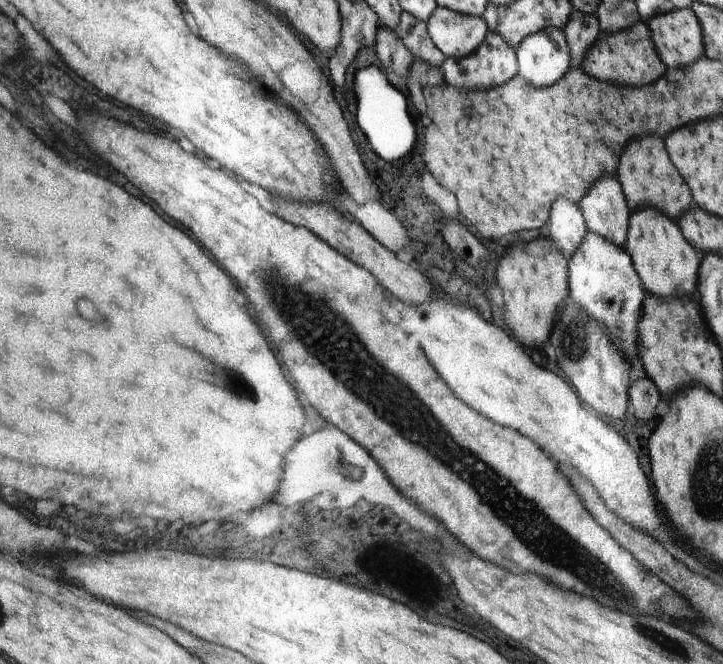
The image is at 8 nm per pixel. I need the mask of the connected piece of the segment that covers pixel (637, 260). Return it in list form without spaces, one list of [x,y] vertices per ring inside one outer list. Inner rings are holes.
[[[654,207],[632,211],[629,221],[624,249],[632,257],[646,293],[663,299],[686,298],[682,294],[692,294],[699,284],[698,266],[701,264],[679,224]]]

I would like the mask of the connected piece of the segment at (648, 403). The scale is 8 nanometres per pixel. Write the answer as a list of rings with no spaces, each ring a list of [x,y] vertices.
[[[648,376],[636,379],[633,386],[630,387],[630,404],[636,412],[636,418],[640,418],[644,422],[654,418],[654,414],[656,414],[654,410],[661,398],[662,395],[657,386]]]

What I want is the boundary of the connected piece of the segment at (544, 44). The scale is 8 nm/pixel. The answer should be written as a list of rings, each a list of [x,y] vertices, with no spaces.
[[[564,29],[559,33],[535,32],[516,49],[518,68],[522,68],[520,76],[534,86],[550,86],[572,67],[572,50]]]

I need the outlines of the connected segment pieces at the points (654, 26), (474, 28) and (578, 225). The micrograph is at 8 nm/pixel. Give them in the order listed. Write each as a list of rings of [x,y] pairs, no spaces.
[[[691,7],[652,15],[640,21],[647,24],[658,56],[664,61],[666,67],[688,67],[705,54],[704,29],[700,18]]]
[[[437,6],[430,15],[427,29],[440,52],[459,59],[472,55],[485,42],[490,31],[482,17],[441,6]]]
[[[566,198],[558,200],[558,204],[554,204],[554,216],[550,216],[548,224],[550,240],[554,240],[561,252],[571,258],[587,234],[588,225],[580,204]]]

